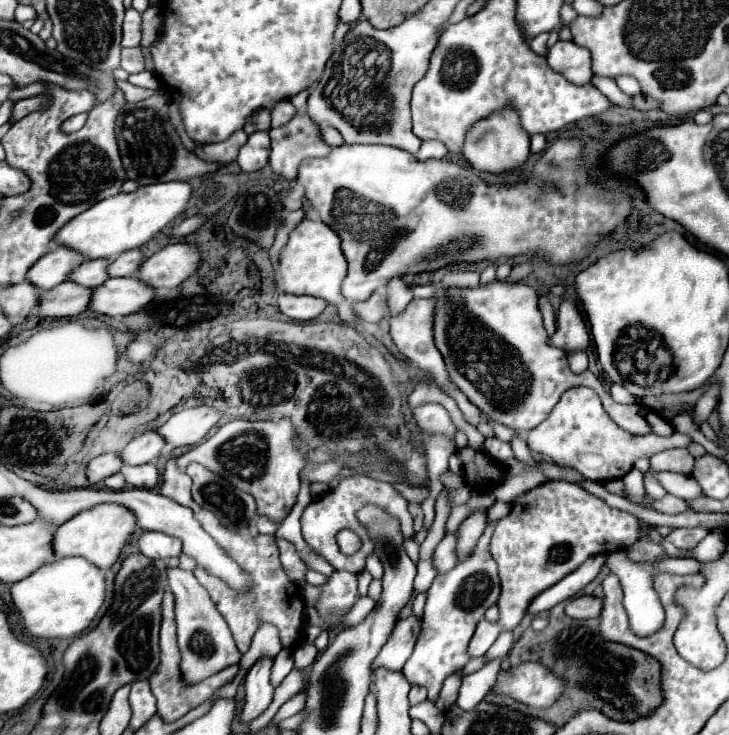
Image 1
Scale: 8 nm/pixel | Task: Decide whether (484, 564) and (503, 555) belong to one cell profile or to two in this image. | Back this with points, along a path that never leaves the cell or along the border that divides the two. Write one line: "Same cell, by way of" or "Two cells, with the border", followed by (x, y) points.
Two cells, with the border (495, 526), (490, 541), (490, 553), (492, 554), (494, 561), (496, 561), (497, 563), (498, 575), (501, 583), (501, 591), (497, 604)

